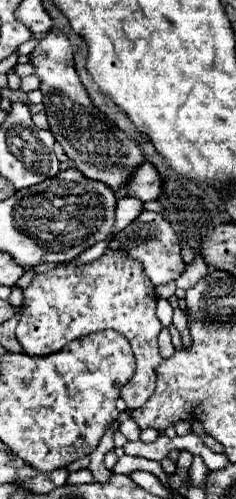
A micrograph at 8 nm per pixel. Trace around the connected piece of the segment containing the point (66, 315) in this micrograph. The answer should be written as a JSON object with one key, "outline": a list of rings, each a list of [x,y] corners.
{"outline":[[[108,249],[102,257],[88,265],[68,263],[48,273],[38,273],[32,279],[30,287],[24,291],[24,305],[26,307],[18,319],[16,337],[26,355],[48,357],[52,353],[58,353],[70,341],[80,339],[88,333],[114,329],[130,341],[136,357],[136,373],[120,391],[126,407],[134,411],[154,395],[156,369],[162,363],[156,343],[162,323],[154,313],[154,285],[152,281],[148,281],[138,261],[132,261],[122,253]]]}

